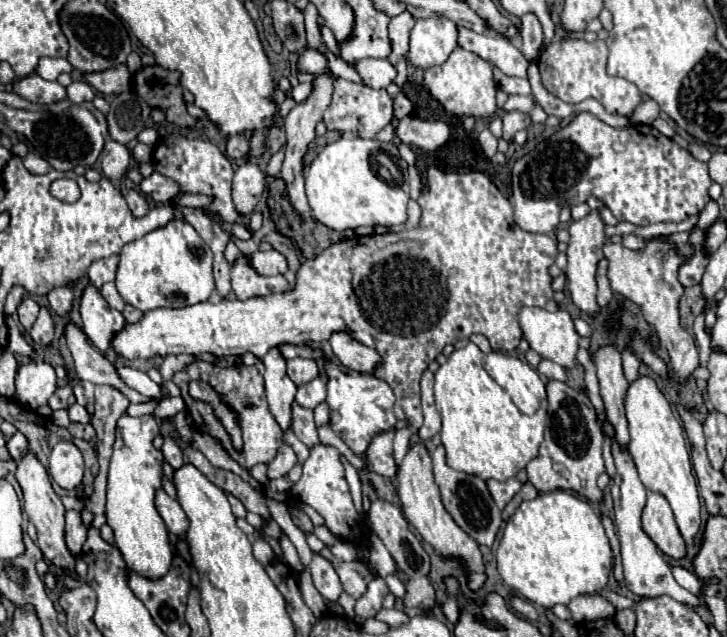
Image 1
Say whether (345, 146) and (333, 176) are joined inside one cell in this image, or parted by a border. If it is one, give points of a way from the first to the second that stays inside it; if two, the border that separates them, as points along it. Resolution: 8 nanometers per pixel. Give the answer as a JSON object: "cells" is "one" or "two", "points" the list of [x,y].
{"cells":"one","points":[[333,162]]}

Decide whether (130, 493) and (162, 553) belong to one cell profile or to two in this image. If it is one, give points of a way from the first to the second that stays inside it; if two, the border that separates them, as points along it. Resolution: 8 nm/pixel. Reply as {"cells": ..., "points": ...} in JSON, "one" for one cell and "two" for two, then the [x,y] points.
{"cells":"one","points":[[130,506]]}

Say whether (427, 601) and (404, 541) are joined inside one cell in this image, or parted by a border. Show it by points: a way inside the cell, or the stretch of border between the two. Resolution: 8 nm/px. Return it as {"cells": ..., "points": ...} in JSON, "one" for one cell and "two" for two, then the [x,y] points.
{"cells":"one","points":[[418,571]]}

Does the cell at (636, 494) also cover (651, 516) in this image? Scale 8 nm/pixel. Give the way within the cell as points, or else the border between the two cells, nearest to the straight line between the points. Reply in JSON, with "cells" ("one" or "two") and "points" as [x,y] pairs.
{"cells":"two","points":[[647,492],[647,501],[641,516],[641,528],[665,556]]}

